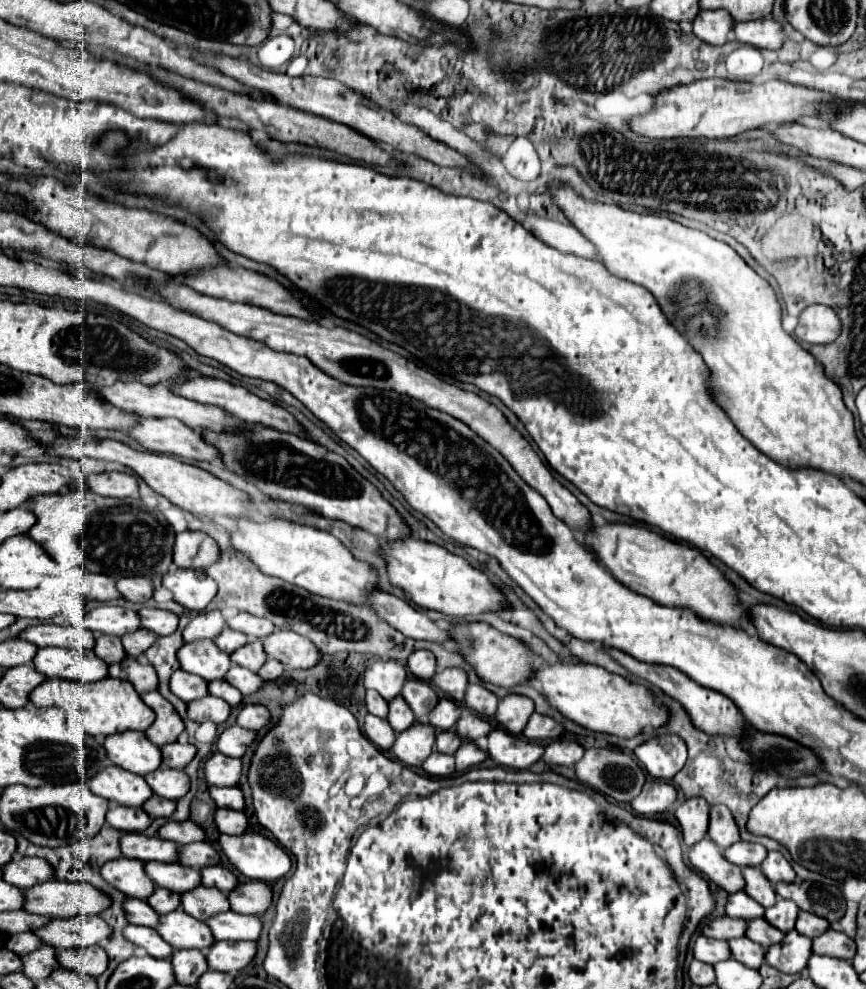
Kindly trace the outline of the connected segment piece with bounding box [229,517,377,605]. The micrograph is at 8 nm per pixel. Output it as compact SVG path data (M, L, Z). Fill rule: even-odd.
M241 517L235 519L235 529L229 533L233 549L249 557L249 561L253 561L261 573L299 585L313 595L361 605L361 601L365 601L365 593L375 589L375 571L367 563L353 559L349 549L327 531L287 519L269 519L259 523L255 519Z

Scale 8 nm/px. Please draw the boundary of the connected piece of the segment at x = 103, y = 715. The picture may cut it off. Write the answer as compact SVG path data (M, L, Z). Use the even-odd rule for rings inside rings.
M105 677L103 681L95 683L77 683L67 679L45 679L37 691L29 695L29 703L35 707L59 707L65 711L65 719L77 719L81 721L83 729L89 735L111 735L117 731L145 731L153 719L155 713L141 701L133 685L123 679Z

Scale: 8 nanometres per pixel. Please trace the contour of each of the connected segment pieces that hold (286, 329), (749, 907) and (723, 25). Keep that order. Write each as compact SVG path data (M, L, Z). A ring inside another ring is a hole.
M181 283L167 285L163 289L163 293L165 293L165 301L171 303L173 307L195 313L207 321L215 321L223 329L237 333L237 335L243 335L243 337L249 337L249 339L255 339L255 341L261 341L275 351L303 355L315 367L319 367L323 373L327 373L329 377L333 377L345 385L391 389L397 393L405 393L413 399L419 399L433 409L439 409L443 413L457 417L459 421L469 425L479 437L483 437L489 445L493 445L493 449L497 449L511 463L511 467L521 475L521 479L527 481L527 485L533 487L549 503L555 517L563 519L571 529L585 529L585 525L589 525L589 521L591 521L589 511L577 499L573 499L569 489L565 489L561 483L557 483L553 479L551 471L545 467L545 463L539 459L539 455L531 449L531 445L507 423L503 413L495 405L485 401L483 397L437 379L433 373L417 367L415 363L407 361L405 357L369 341L367 337L363 337L355 331L337 329L333 333L333 329L321 327L317 321L307 321L307 319L289 317L289 315L277 315L277 313L271 313L269 309L253 307L247 303L233 303L233 301L225 301L225 299L207 297L207 295L201 295L201 293L189 289Z
M737 891L737 893L729 893L727 897L727 905L725 905L725 913L729 917L741 917L741 919L751 919L751 917L763 917L763 907L757 905L757 901L753 901L751 897L747 897L747 893Z
M725 9L699 11L693 19L693 33L711 45L723 45L733 29L733 17Z

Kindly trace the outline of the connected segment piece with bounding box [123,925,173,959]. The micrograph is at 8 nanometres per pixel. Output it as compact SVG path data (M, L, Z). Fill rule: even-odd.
M127 925L123 929L123 937L131 941L137 947L145 947L145 951L157 959L167 959L173 953L173 947L169 947L155 929L145 929L137 925Z

